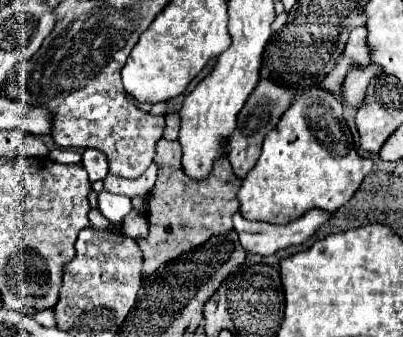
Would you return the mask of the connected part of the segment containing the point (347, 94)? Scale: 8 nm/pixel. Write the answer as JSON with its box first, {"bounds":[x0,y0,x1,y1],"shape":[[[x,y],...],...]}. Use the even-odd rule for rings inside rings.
{"bounds":[341,65,379,109],"shape":[[[375,65],[367,67],[365,71],[359,69],[359,67],[351,67],[351,71],[349,71],[349,75],[343,83],[341,101],[345,105],[349,105],[351,109],[357,109],[363,103],[363,95],[365,95],[365,89],[367,89],[369,81],[377,75],[379,75],[379,67],[375,67]]]}

